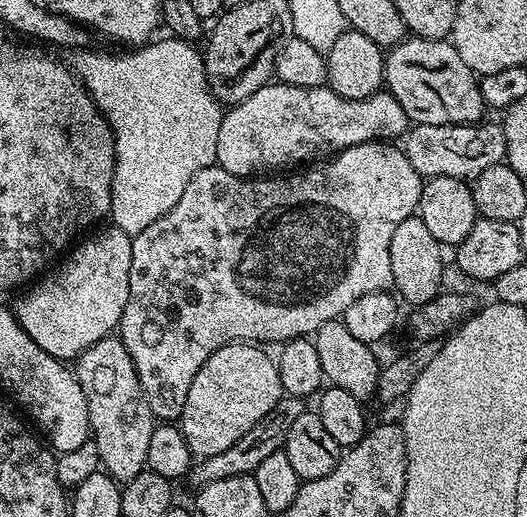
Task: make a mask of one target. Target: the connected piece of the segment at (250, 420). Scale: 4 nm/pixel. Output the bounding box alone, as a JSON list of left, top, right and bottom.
[178,341,285,459]

